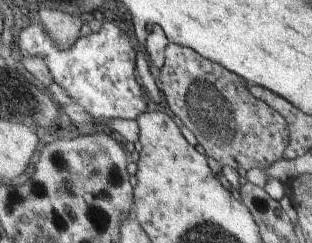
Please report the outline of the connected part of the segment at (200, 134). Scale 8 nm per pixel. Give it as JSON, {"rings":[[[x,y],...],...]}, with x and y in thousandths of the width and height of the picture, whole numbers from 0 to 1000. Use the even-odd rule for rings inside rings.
{"rings":[[[542,177],[529,226],[510,333],[522,449],[574,481],[574,514],[587,514],[587,564],[596,564],[625,613],[638,613],[638,630],[689,650],[689,663],[708,667],[715,683],[750,683],[753,695],[766,683],[785,695],[814,687],[856,695],[910,646],[910,621],[929,580],[923,506],[894,461],[808,391],[788,329],[721,272],[660,247],[625,206],[593,189]]]}

